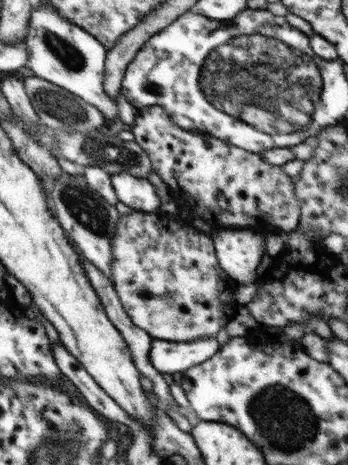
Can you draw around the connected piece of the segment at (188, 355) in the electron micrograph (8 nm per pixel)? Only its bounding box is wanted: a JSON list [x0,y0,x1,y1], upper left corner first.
[148,337,220,379]

